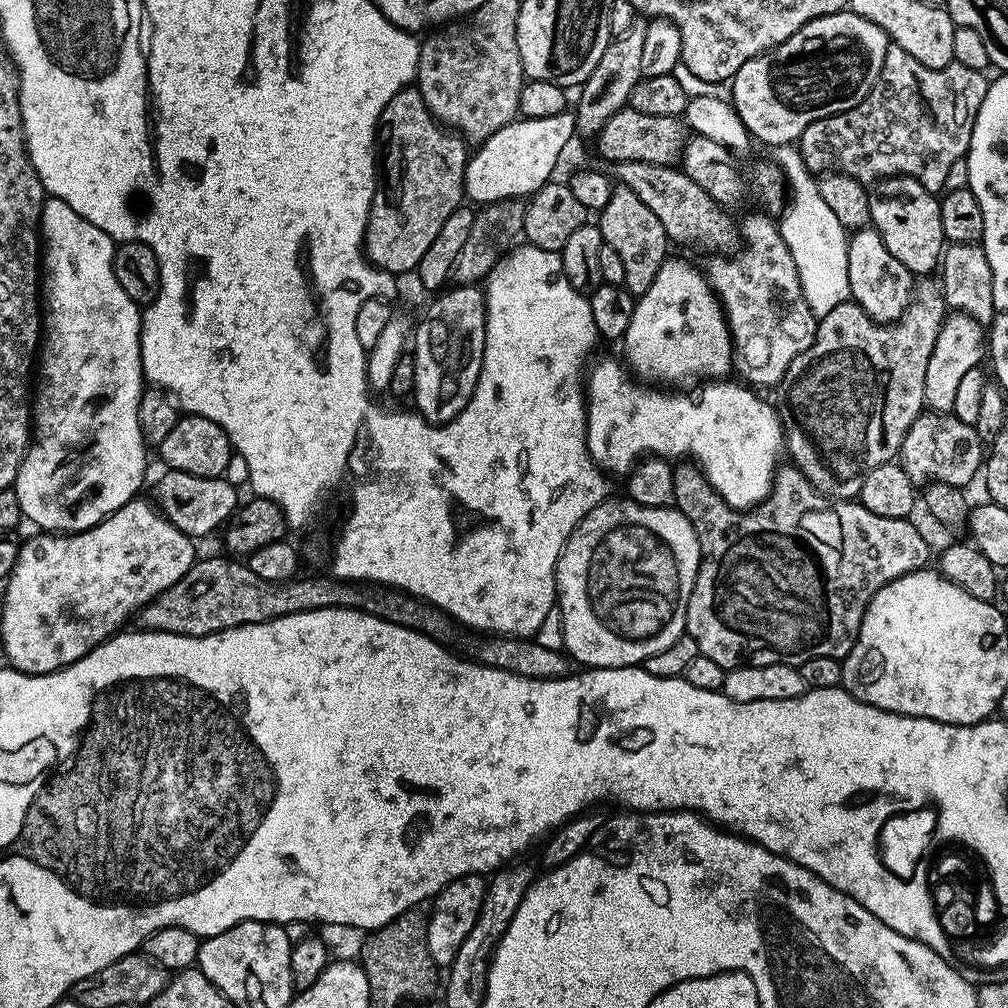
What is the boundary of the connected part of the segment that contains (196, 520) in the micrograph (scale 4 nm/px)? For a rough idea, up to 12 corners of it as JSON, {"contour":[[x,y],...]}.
{"contour":[[165,471],[159,511],[186,535],[223,529],[238,488],[219,476]]}

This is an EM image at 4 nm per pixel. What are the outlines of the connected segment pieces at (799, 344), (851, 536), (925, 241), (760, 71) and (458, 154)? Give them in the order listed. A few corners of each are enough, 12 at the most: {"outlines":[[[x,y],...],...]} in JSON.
{"outlines":[[[750,213],[743,247],[706,268],[735,371],[776,386],[814,342],[777,221]],[[691,462],[686,635],[725,670],[840,660],[929,567],[908,518],[795,466],[732,508]],[[912,176],[868,193],[886,250],[924,278],[946,247],[939,199]],[[819,16],[743,64],[730,103],[753,141],[799,141],[868,97],[888,35]],[[419,88],[376,130],[368,262],[412,274],[465,203],[470,148]]]}

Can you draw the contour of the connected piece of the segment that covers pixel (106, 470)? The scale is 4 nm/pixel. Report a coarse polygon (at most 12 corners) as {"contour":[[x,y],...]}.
{"contour":[[42,206],[42,343],[14,491],[48,534],[137,495],[141,305]]}

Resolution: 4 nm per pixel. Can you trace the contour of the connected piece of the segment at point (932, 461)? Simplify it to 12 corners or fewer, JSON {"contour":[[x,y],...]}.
{"contour":[[925,410],[898,463],[912,483],[967,489],[986,460],[973,425]]}

